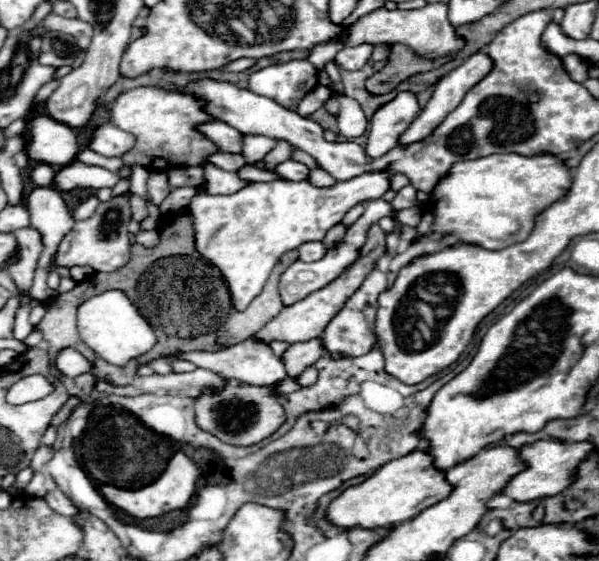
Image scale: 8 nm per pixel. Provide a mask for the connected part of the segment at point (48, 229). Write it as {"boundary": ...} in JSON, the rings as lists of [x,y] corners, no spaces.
{"boundary":[[[45,187],[43,191],[31,191],[29,197],[27,197],[27,209],[29,209],[29,215],[31,215],[31,227],[35,227],[41,235],[43,235],[43,253],[39,257],[39,265],[35,269],[35,279],[33,279],[33,287],[31,287],[31,295],[39,301],[49,301],[55,291],[51,291],[45,283],[49,271],[51,271],[51,259],[55,259],[55,247],[59,247],[61,239],[67,235],[67,231],[71,231],[71,227],[75,227],[75,219],[71,217],[71,213],[67,211],[67,205],[65,201],[61,199],[59,191],[53,189],[53,187]]]}

